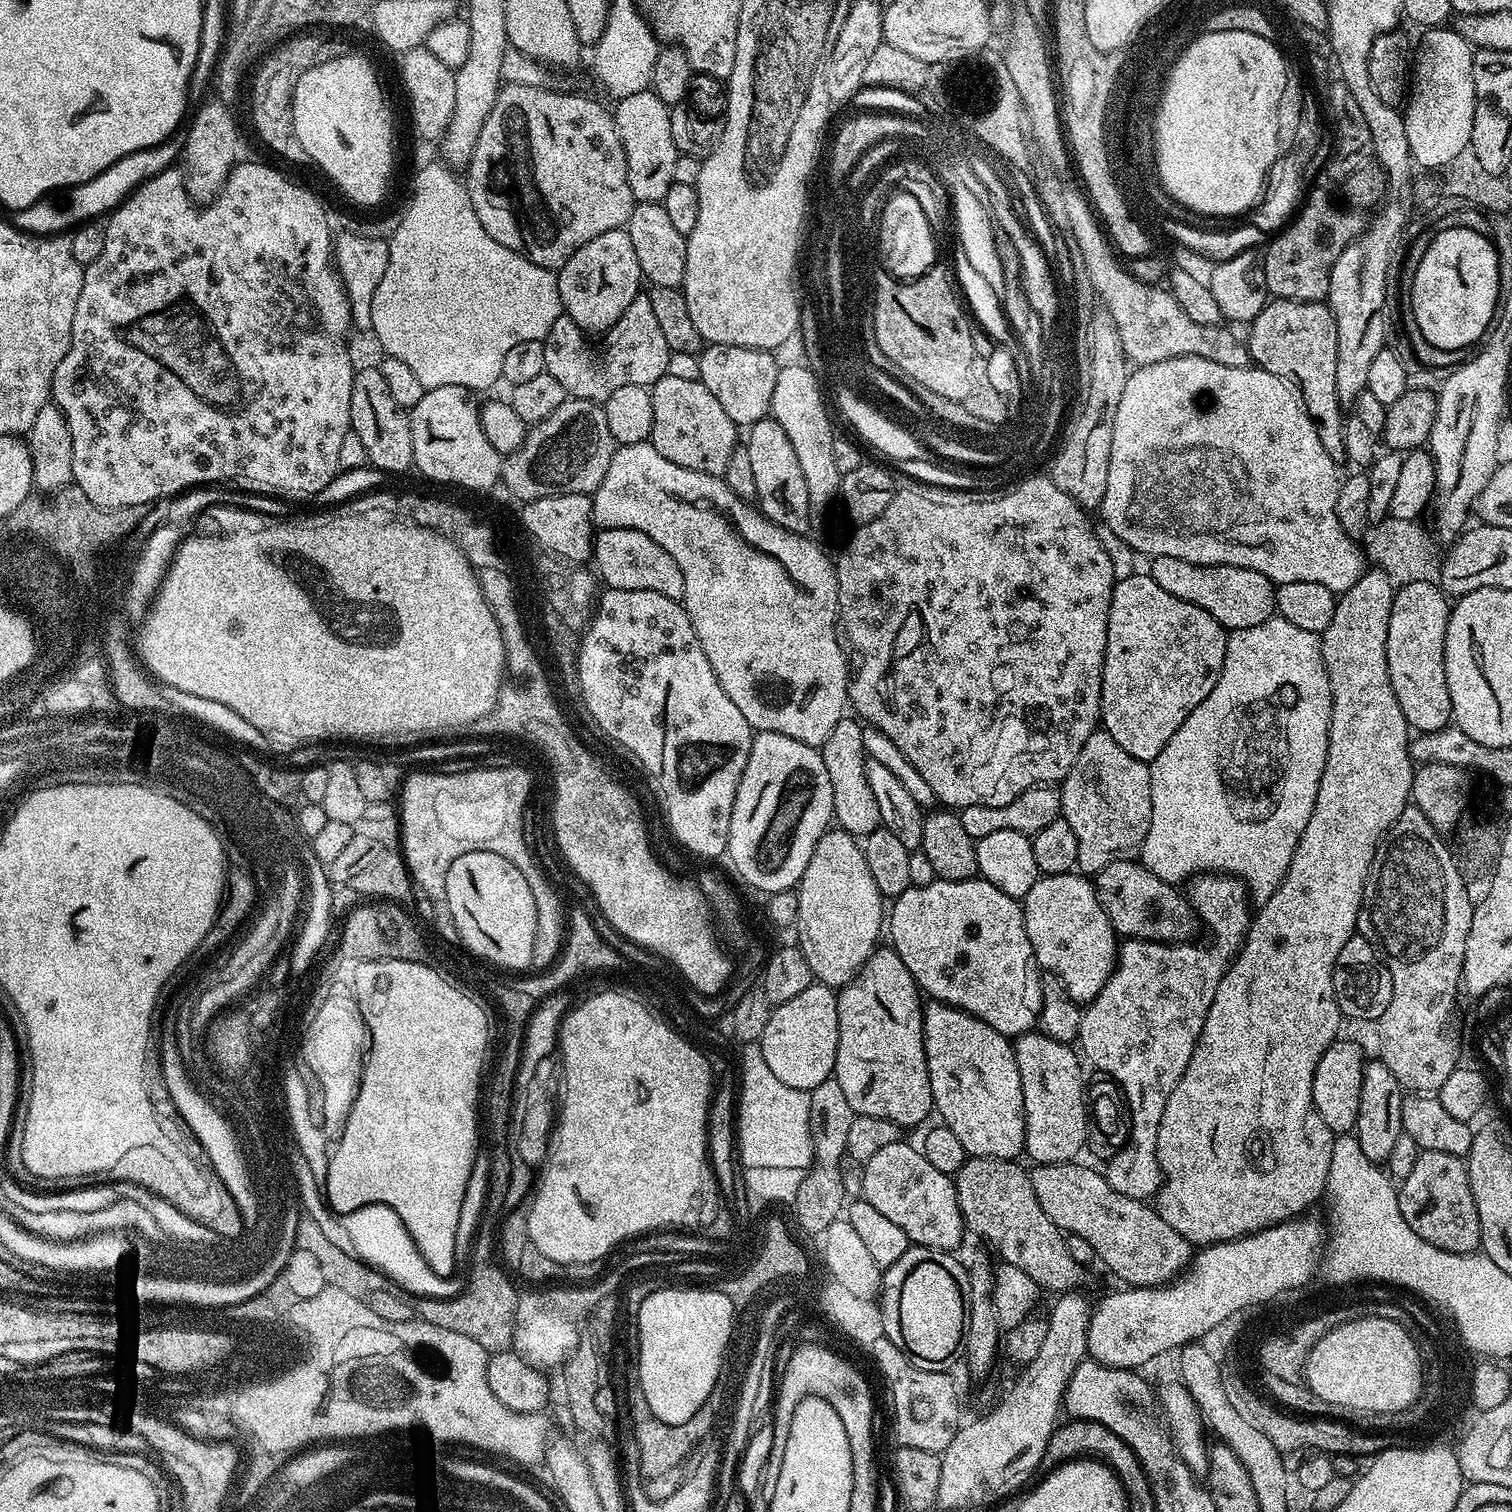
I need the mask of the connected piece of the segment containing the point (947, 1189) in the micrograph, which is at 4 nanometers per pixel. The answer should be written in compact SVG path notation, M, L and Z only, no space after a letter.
M907 1142L882 1146L874 1158L863 1165L864 1192L862 1198L879 1210L884 1217L902 1226L913 1245L921 1248L937 1248L940 1252L952 1252L966 1236L964 1219L956 1197L956 1181L952 1176L934 1170L926 1162L919 1147L911 1148Z

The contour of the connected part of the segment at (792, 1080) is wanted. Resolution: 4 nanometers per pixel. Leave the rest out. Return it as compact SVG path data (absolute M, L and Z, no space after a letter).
M813 982L790 1002L777 1004L758 1043L770 1071L787 1086L811 1093L822 1082L833 1079L838 1054L837 993L827 984Z

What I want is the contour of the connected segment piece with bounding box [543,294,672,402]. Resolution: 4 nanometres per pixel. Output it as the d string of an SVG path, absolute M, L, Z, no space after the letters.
M647 294L636 296L634 302L630 302L626 314L622 314L616 325L603 333L601 340L604 341L599 341L597 356L584 358L580 350L580 344L584 340L578 340L578 334L582 330L574 330L574 325L576 324L571 318L561 315L543 338L545 369L551 376L558 378L558 382L562 382L569 397L602 402L610 394L614 394L618 386L651 386L667 373L672 351L666 346L666 338L658 326Z

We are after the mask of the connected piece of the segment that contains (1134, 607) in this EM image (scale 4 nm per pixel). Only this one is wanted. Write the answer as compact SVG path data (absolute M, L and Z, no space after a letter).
M1133 574L1130 577L1117 580L1112 587L1112 597L1110 598L1106 654L1102 670L1100 718L1103 731L1108 732L1110 738L1114 738L1114 742L1118 742L1118 746L1122 746L1122 750L1126 750L1126 754L1130 754L1134 758L1145 762L1158 758L1158 754L1162 754L1166 742L1170 742L1170 738L1174 738L1174 730L1178 730L1178 726L1182 726L1182 722L1186 722L1186 718L1190 718L1194 706L1198 706L1198 702L1202 702L1202 698L1206 698L1206 694L1210 694L1210 690L1214 690L1214 682L1218 682L1218 674L1222 674L1227 641L1228 632L1214 618L1210 618L1210 614L1206 614L1206 610L1202 610L1190 602L1182 602L1182 598L1174 598L1174 594L1166 594L1166 590L1162 590L1162 586L1158 586L1158 582L1154 582L1154 578L1150 574L1144 574L1144 576Z

